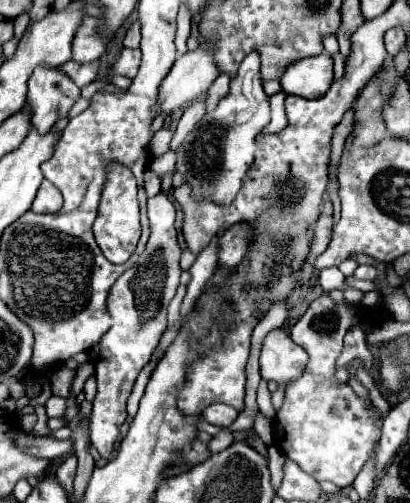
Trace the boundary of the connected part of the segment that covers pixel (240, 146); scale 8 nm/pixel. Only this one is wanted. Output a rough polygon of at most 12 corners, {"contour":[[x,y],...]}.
{"contour":[[259,55],[185,137],[177,171],[231,203],[269,123]]}

